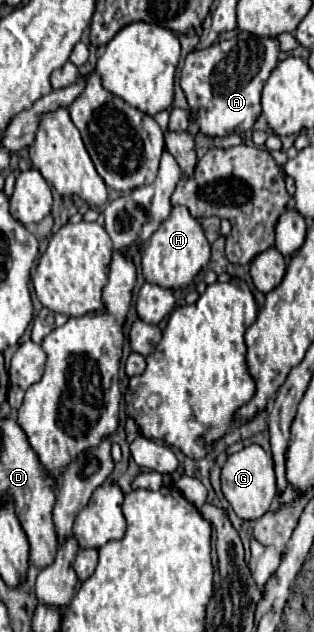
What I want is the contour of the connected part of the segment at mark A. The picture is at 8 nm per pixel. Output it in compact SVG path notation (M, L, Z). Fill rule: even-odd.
M247 32L203 50L191 50L181 70L181 88L199 130L211 138L251 130L261 114L263 84L277 66L279 52L277 38L259 38Z

